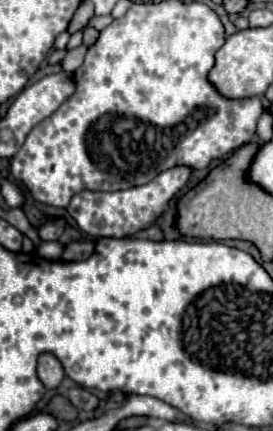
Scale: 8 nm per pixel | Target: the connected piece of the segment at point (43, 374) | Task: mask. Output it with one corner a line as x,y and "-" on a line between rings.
50,353
40,355
40,359
38,359
38,377
40,377
40,381
44,383
46,389
56,389
60,385
60,381
64,379
62,363

